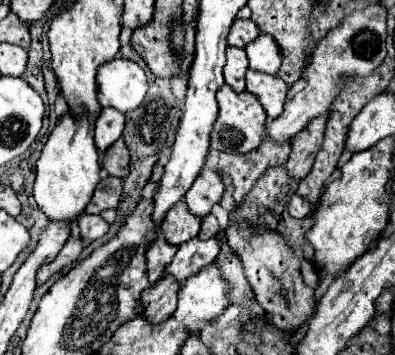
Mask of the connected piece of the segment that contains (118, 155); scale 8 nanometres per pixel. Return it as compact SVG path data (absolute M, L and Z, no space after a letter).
M118 139L114 145L110 145L104 153L104 159L102 159L102 167L110 175L120 177L120 179L124 179L128 175L128 163L130 163L130 153L128 153L122 139Z

